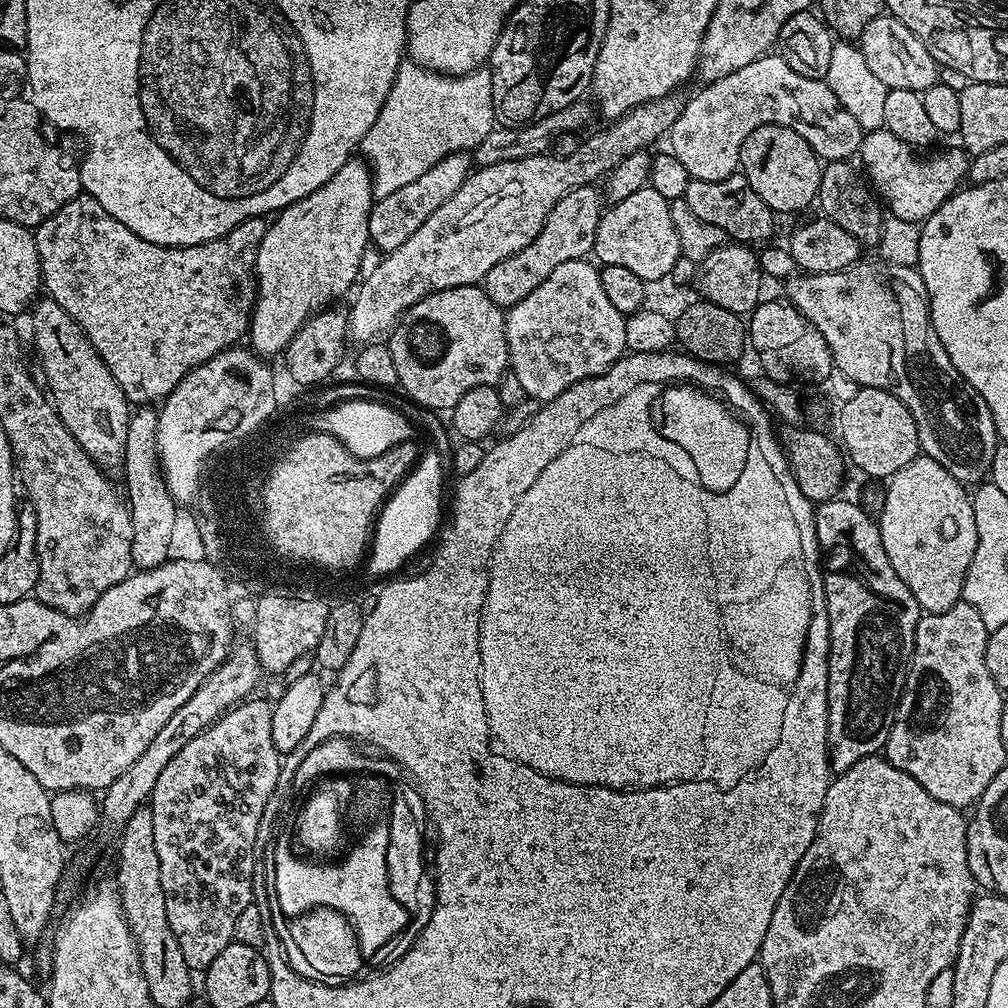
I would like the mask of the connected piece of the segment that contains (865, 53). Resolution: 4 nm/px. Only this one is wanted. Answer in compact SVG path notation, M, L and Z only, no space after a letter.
M887 14L875 16L862 30L858 38L858 47L862 56L866 60L866 65L870 66L870 71L884 82L888 89L897 88L898 90L914 90L921 93L926 91L930 86L937 84L938 65L936 59L898 22L898 18Z

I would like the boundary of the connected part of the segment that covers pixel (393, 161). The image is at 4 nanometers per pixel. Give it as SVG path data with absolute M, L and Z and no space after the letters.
M411 58L401 60L394 86L359 146L372 169L373 197L381 200L386 194L394 194L394 190L402 190L402 186L414 182L414 178L422 178L426 170L450 154L471 153L495 127L494 86L487 67L461 76L443 76Z

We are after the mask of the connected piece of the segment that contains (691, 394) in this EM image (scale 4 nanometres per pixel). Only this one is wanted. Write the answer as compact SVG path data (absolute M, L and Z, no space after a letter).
M674 382L668 386L666 394L666 432L682 432L676 436L684 436L684 444L692 444L692 464L694 470L699 470L704 482L710 482L710 486L720 486L718 482L717 468L721 466L726 471L726 484L722 478L722 488L732 484L736 474L748 466L748 454L750 452L749 427L742 423L737 416L726 407L713 393L705 392L687 382Z

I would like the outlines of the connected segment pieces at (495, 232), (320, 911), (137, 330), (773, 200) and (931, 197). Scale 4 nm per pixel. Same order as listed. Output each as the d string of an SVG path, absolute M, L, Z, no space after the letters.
M677 90L671 92L669 96L639 104L624 116L604 126L608 128L594 133L589 140L581 139L574 154L569 156L545 154L518 158L510 162L498 162L494 166L485 168L477 167L468 175L466 182L462 182L454 198L442 202L442 206L438 206L438 210L434 210L434 214L430 214L430 218L426 218L426 222L422 222L422 226L418 226L418 230L414 230L414 234L410 234L410 238L406 238L402 246L398 246L398 250L387 253L383 257L384 261L368 277L365 275L359 281L351 297L352 309L347 309L346 312L351 343L363 346L377 343L381 338L387 337L400 323L401 316L408 311L408 308L426 298L431 292L471 284L479 285L484 276L490 274L490 270L494 270L498 262L502 262L502 258L510 258L510 254L522 250L522 246L530 246L530 242L538 238L550 210L558 206L558 202L567 192L584 184L595 185L596 179L606 177L612 168L618 166L624 158L629 158L630 154L651 149L651 144L655 140L663 141L682 114L685 101L685 93Z
M311 908L300 916L291 917L288 932L292 935L295 951L310 962L312 976L324 982L348 982L361 975L360 967L366 964L360 954L358 938L350 922L338 911L329 908Z
M81 194L35 225L42 288L82 326L86 338L122 386L129 405L152 406L169 396L190 370L239 345L240 335L249 331L252 309L256 307L258 246L262 246L268 225L265 217L255 216L234 226L222 238L198 246L167 248L138 238L118 218L110 218L95 198Z
M776 124L758 126L745 140L739 167L742 169L742 175L750 182L754 194L758 194L758 198L762 198L762 202L766 202L766 206L770 206L773 213L800 212L803 208L813 207L819 194L822 161L801 134L786 126Z
M881 128L867 131L861 137L858 158L862 160L869 185L885 209L891 215L920 224L931 217L967 179L971 164L969 153L963 147L955 147L922 158L920 156L923 155L902 142L897 135Z

